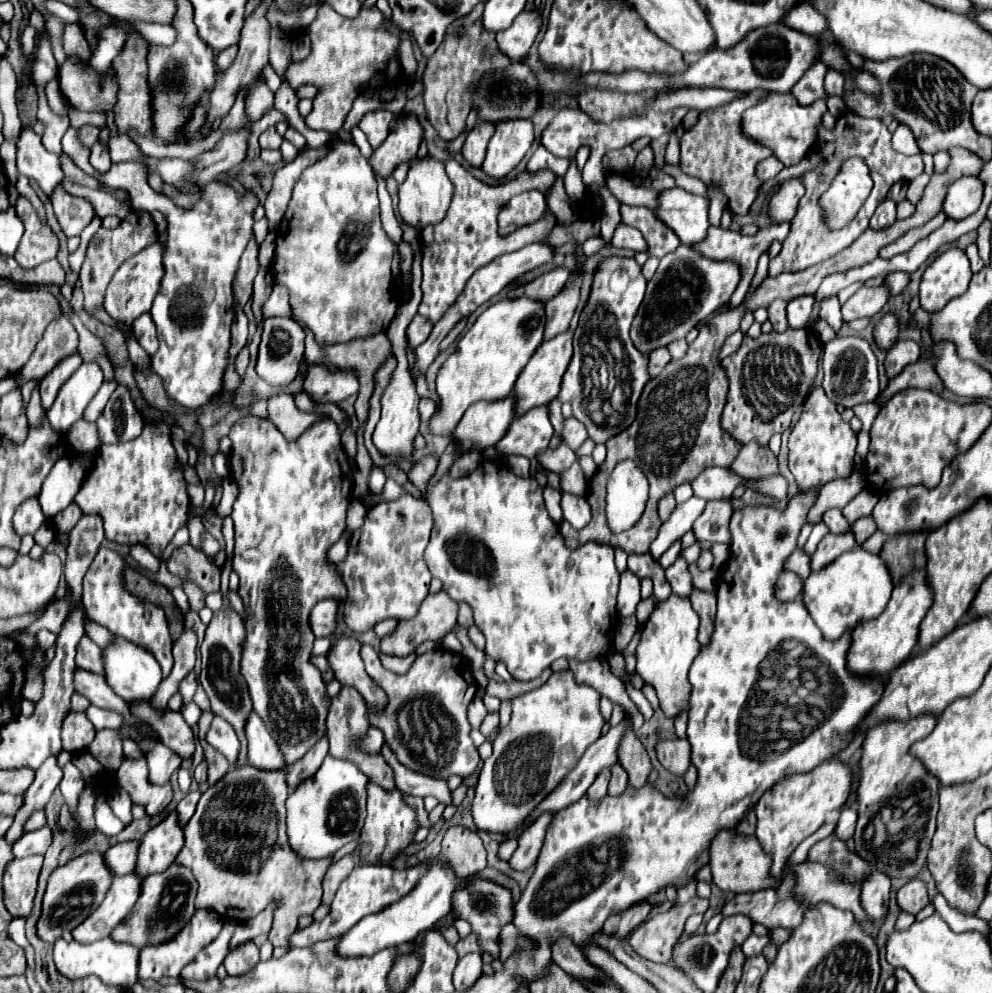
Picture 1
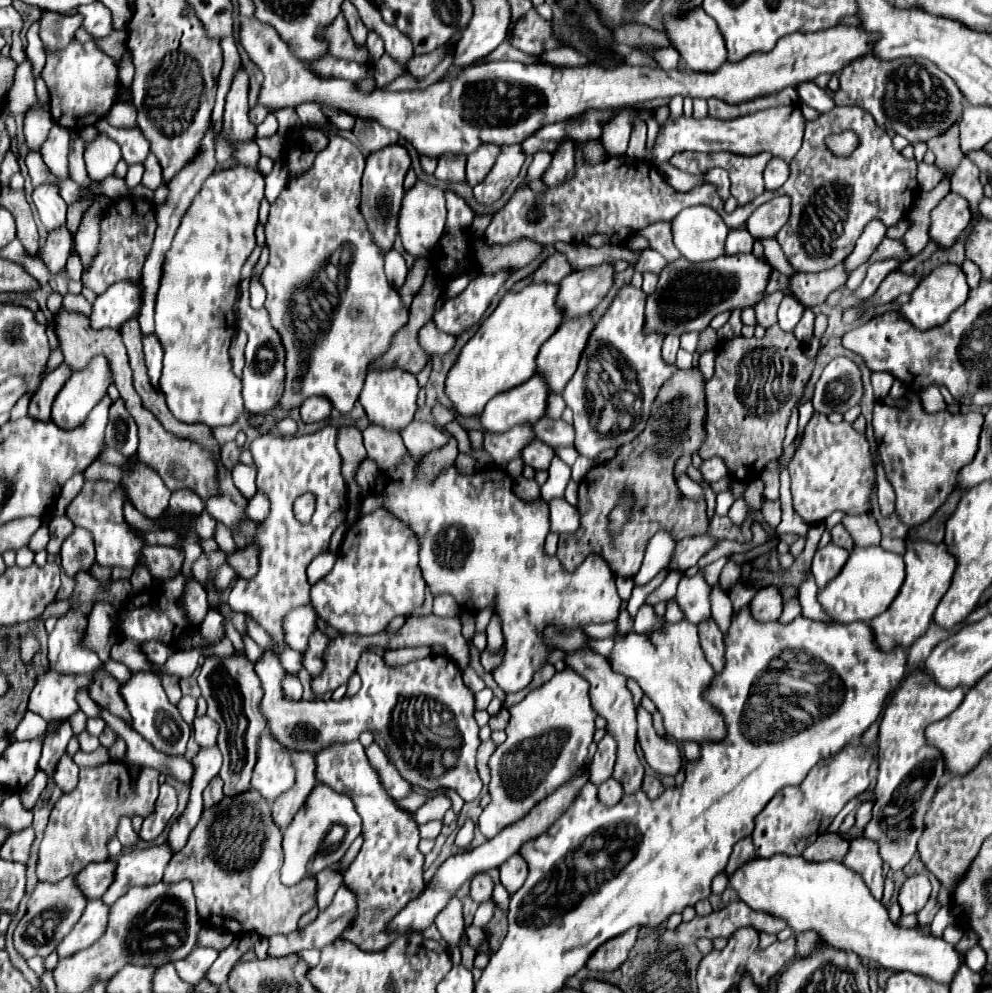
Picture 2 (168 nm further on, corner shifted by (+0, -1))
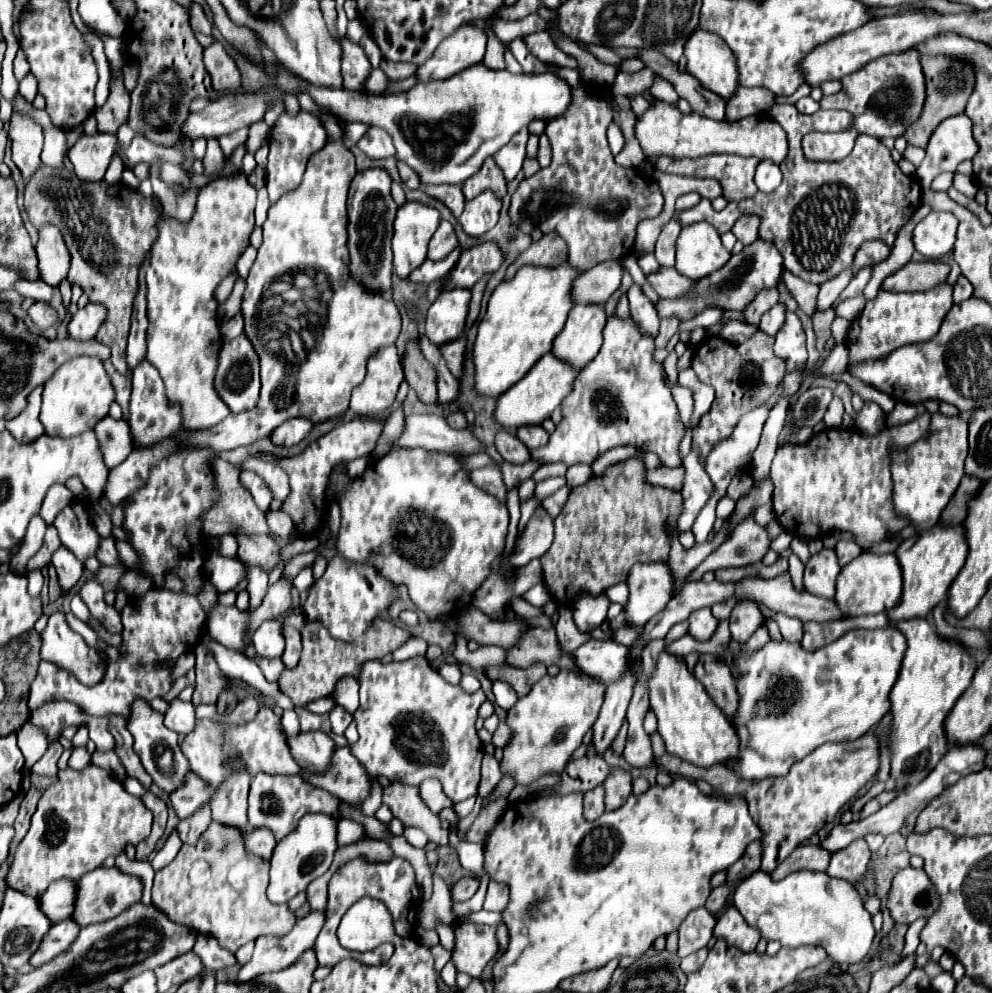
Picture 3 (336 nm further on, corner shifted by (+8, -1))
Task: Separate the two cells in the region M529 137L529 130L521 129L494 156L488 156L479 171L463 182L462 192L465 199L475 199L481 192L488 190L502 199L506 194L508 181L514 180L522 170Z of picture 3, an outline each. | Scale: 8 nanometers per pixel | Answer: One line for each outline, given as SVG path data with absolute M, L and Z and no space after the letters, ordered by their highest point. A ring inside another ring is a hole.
M521 129L515 134L508 144L498 150L493 156L497 165L503 170L505 179L514 180L517 173L522 170L526 159L526 145L529 141L530 133L528 129Z
M488 156L479 171L463 182L462 192L466 200L475 199L483 191L493 191L499 199L506 194L508 180L493 156Z

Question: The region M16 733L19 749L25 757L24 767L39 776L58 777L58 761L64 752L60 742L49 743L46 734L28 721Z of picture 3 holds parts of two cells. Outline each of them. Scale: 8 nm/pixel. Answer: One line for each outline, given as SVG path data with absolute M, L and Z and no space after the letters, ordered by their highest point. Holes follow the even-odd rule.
M28 721L16 730L16 733L19 749L25 757L24 767L33 767L33 764L47 751L49 740L43 731L35 728Z
M52 742L49 744L47 751L41 755L41 758L30 767L32 773L44 777L58 777L58 761L60 756L63 755L64 748L61 746L60 742Z

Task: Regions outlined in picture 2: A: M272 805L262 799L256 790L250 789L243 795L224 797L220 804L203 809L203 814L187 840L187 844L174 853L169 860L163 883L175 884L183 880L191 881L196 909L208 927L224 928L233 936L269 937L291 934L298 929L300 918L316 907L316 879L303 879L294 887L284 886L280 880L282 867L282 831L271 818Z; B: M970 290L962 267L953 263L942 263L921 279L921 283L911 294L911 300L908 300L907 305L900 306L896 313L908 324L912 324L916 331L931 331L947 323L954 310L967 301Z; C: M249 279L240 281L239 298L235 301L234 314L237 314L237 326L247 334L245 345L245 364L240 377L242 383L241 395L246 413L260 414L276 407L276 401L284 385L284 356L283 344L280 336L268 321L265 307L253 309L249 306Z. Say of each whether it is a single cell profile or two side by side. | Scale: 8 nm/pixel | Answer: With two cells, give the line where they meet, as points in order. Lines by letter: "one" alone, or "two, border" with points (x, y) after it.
A: one
B: one
C: one

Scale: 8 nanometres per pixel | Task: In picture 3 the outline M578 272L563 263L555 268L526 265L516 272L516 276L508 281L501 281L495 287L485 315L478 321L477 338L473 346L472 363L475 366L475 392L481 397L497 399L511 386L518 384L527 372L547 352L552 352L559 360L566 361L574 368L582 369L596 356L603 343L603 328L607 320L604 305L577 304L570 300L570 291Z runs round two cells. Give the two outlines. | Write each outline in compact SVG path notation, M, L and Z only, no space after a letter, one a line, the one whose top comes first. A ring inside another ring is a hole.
M568 263L555 268L526 265L516 272L513 279L501 281L495 287L485 315L478 321L479 329L473 346L472 363L475 366L476 394L497 399L511 386L518 384L541 357L551 350L554 339L562 332L563 325L574 308L574 303L570 300L570 291L577 275L578 272Z
M574 305L550 352L574 368L584 368L600 350L606 320L604 305Z

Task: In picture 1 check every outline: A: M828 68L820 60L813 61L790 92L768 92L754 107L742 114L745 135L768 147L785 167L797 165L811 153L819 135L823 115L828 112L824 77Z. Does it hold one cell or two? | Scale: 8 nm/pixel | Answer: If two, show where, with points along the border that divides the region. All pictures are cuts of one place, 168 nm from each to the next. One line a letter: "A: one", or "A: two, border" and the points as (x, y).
A: two, border (790, 91), (802, 103), (810, 103), (816, 98), (825, 98)

